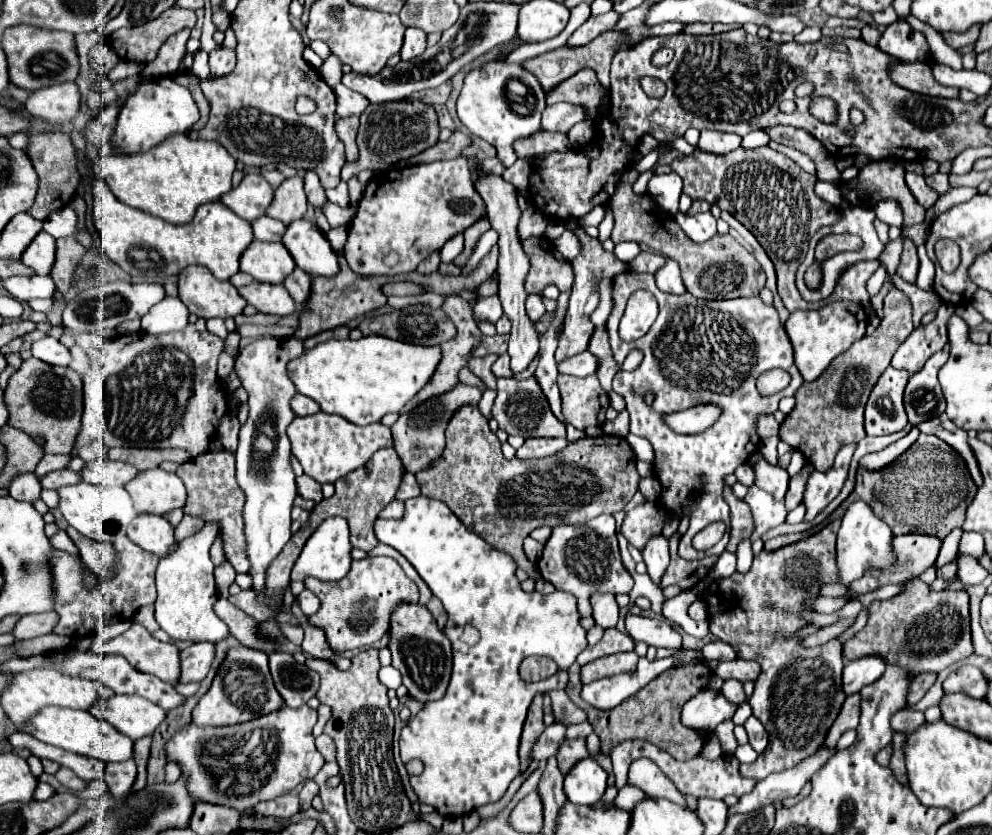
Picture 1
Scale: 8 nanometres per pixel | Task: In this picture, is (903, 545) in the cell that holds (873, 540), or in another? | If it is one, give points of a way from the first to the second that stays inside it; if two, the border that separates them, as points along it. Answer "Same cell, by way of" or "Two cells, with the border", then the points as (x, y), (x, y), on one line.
Two cells, with the border (859, 577), (862, 577), (864, 572), (871, 567), (887, 568), (890, 567), (890, 564), (893, 564), (895, 556), (890, 544), (893, 535)

